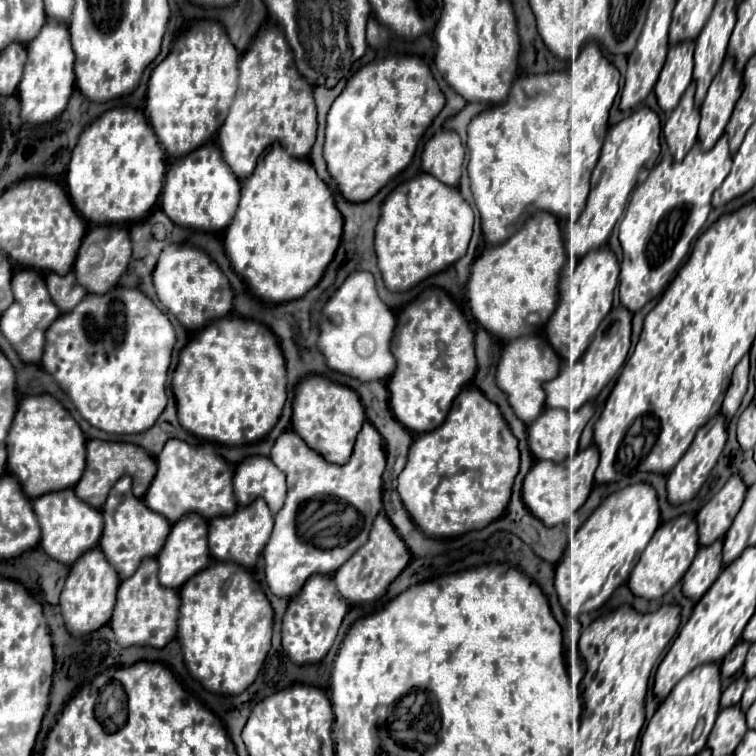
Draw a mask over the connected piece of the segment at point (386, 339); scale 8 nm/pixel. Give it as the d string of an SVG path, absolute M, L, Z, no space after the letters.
M352 272L346 282L332 294L324 306L324 318L320 322L318 348L326 356L326 364L332 370L354 376L360 382L384 380L394 372L396 360L390 352L390 338L394 334L396 318L392 310L380 300L374 276L370 272Z

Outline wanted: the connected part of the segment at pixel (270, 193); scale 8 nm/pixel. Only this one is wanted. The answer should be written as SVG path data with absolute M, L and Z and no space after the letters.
M272 144L260 156L254 172L240 184L240 206L232 224L226 228L224 246L234 270L248 282L250 290L270 302L286 302L302 298L310 288L318 284L326 266L334 258L334 252L342 238L344 218L340 216L330 188L316 176L312 164L306 158L294 158L280 144Z

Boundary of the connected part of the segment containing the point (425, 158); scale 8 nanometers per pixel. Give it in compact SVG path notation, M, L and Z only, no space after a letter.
M438 130L422 150L422 170L448 186L456 186L464 162L464 146L456 130Z

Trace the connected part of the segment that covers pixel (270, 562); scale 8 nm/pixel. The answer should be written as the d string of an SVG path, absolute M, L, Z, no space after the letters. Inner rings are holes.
M366 420L350 460L342 466L326 462L324 456L308 448L290 428L276 438L270 458L286 474L286 500L276 514L274 532L264 548L266 582L272 594L292 598L312 574L336 572L368 540L372 522L382 508L380 496L386 456L382 436ZM318 526L326 530L318 530ZM330 526L336 528L330 530Z

